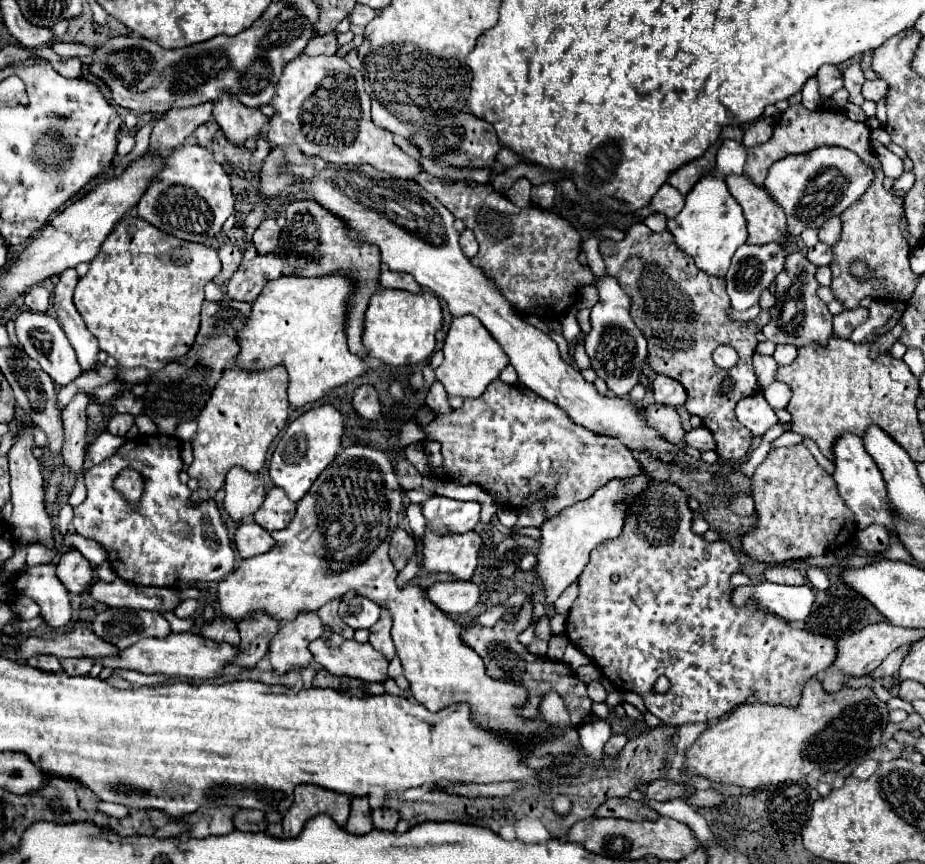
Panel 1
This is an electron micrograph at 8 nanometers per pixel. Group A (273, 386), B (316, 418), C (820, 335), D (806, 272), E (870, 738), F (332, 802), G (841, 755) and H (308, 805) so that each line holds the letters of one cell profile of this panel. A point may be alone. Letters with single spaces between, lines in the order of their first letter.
A
B
C D
E G
F H

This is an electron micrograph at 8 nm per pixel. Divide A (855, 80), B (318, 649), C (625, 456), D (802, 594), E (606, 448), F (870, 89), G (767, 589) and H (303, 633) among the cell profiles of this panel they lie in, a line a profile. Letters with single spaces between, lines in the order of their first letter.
A
B
C E
D G
F
H

